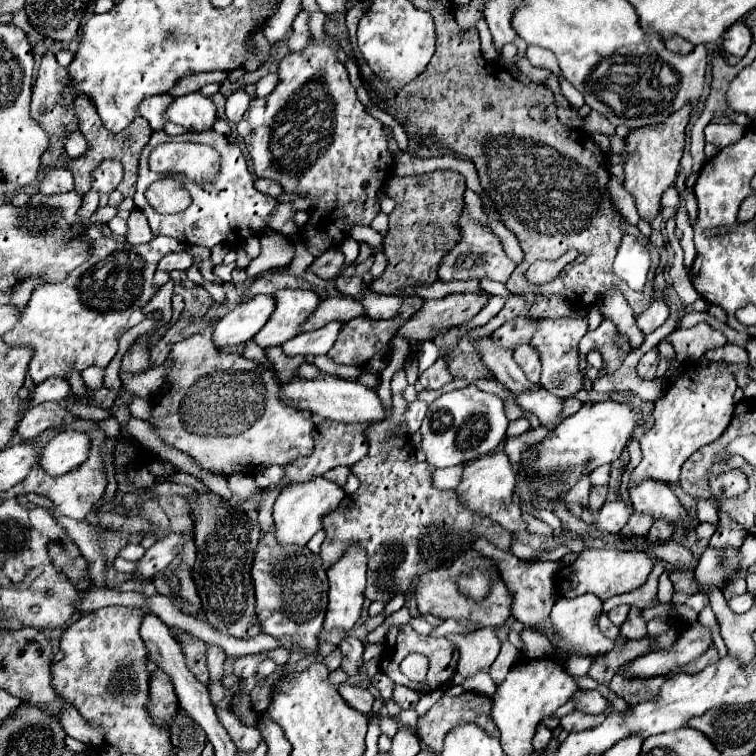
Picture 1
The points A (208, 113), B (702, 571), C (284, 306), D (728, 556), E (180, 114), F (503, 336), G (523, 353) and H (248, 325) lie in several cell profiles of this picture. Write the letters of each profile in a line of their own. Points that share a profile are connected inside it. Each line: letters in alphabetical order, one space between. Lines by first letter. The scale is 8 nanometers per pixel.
A E
B D
C
F
G
H

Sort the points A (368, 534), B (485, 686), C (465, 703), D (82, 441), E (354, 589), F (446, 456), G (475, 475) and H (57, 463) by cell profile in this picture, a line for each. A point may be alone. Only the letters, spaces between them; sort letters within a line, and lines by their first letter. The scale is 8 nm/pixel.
A
B
C
D H
E
F
G

